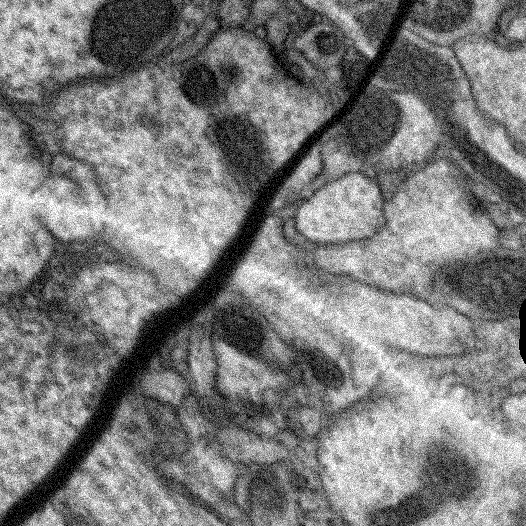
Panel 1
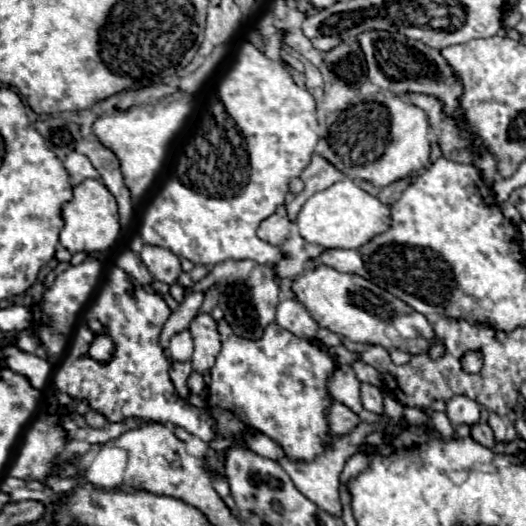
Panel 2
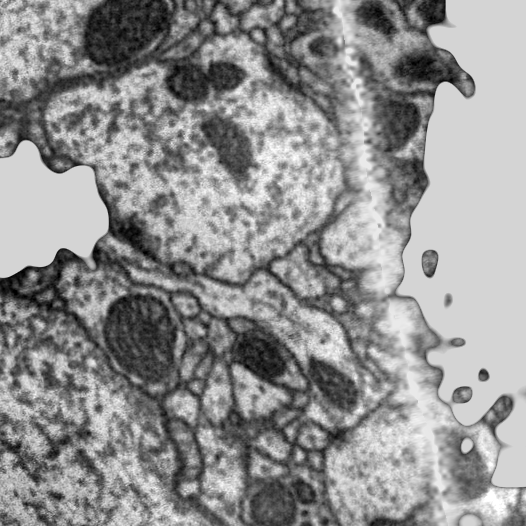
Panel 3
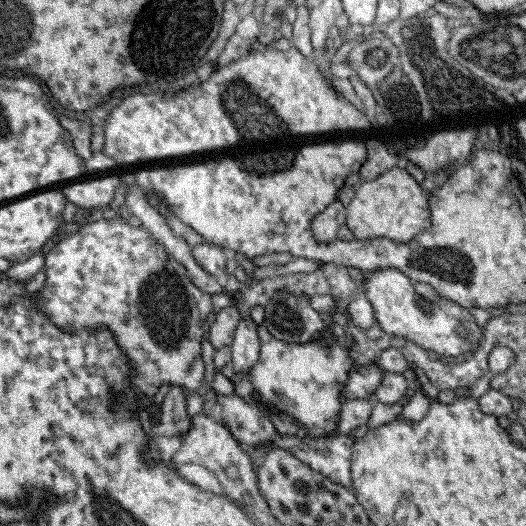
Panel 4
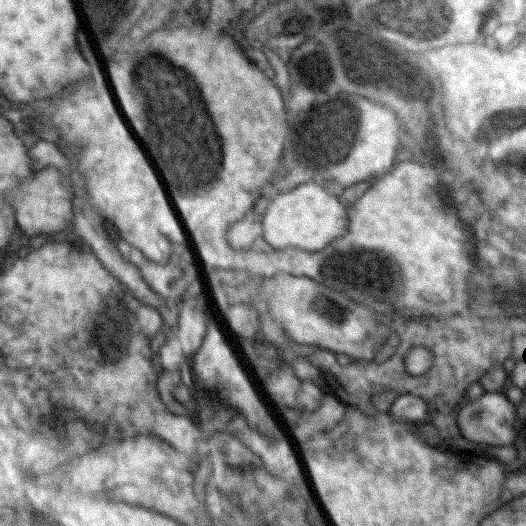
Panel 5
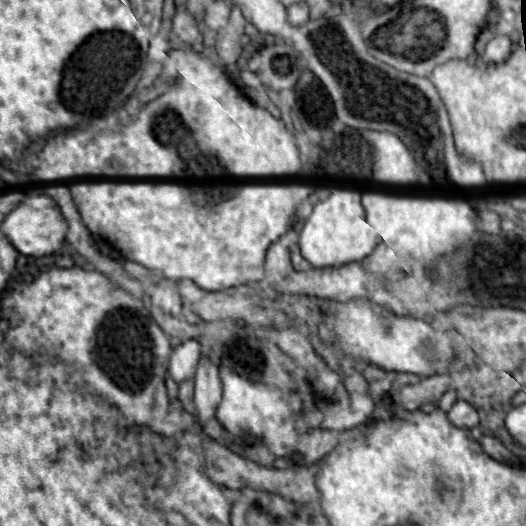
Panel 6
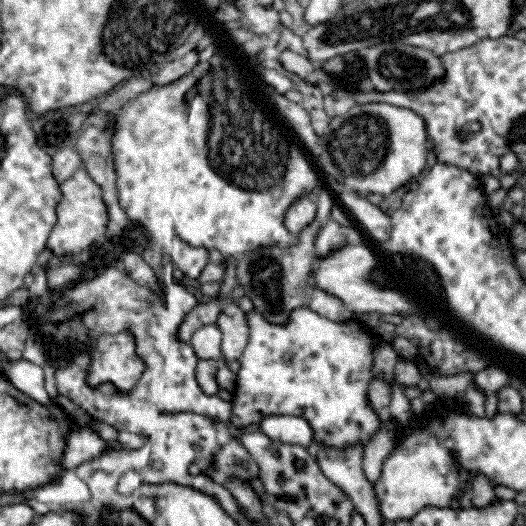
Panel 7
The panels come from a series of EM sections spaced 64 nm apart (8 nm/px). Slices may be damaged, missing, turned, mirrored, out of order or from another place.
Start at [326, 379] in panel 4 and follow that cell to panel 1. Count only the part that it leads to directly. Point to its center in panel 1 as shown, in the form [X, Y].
[240, 376]

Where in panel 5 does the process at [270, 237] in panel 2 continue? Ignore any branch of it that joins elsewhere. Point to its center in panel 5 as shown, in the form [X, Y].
[243, 235]

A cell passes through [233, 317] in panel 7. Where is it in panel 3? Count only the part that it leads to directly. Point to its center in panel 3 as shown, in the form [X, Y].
[217, 401]

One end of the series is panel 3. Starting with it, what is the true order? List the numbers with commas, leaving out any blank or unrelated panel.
3, 1, 6, 4, 5, 2, 7

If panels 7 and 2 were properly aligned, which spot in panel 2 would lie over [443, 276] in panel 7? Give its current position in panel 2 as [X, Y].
[455, 263]

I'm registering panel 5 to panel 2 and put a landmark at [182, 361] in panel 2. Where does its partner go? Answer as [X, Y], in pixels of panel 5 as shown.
[172, 372]

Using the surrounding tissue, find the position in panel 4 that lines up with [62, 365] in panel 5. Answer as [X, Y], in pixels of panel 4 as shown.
[118, 343]

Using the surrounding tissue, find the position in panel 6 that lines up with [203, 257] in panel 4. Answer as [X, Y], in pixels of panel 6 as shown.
[159, 295]

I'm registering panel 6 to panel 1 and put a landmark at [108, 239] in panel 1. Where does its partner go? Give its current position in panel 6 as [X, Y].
[65, 249]

